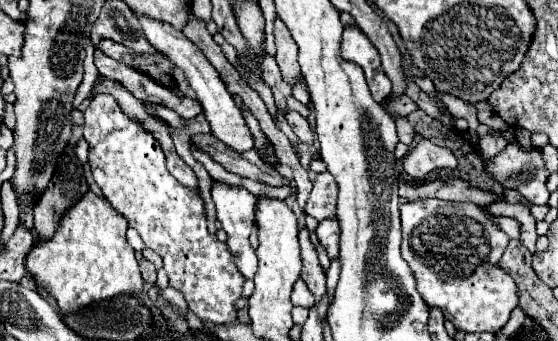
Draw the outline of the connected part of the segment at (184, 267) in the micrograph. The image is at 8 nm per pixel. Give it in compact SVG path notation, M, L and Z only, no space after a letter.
M110 94L92 98L84 112L84 138L90 144L88 164L106 200L136 228L146 248L164 260L170 286L180 290L190 310L204 322L232 324L238 320L236 300L242 298L244 276L224 242L208 232L208 218L200 196L176 184L166 168L160 142L138 122L132 120Z

